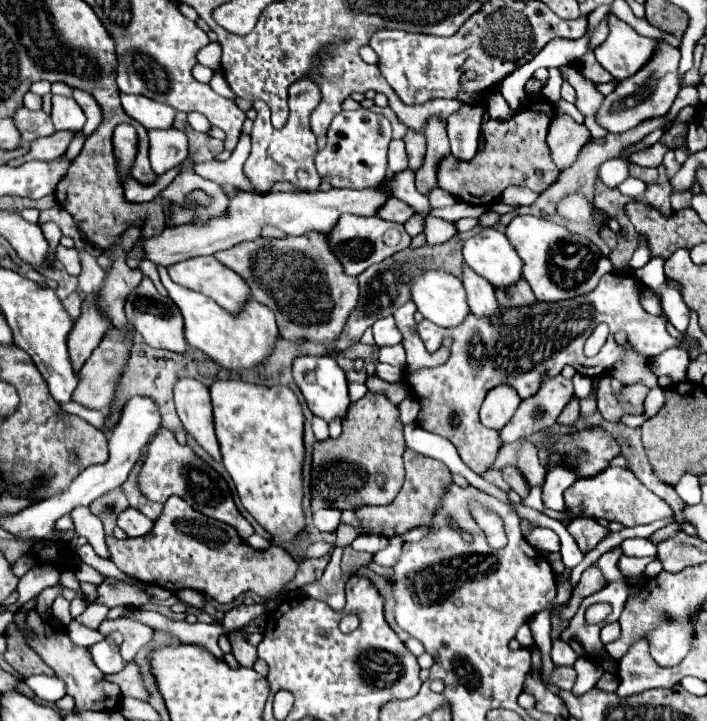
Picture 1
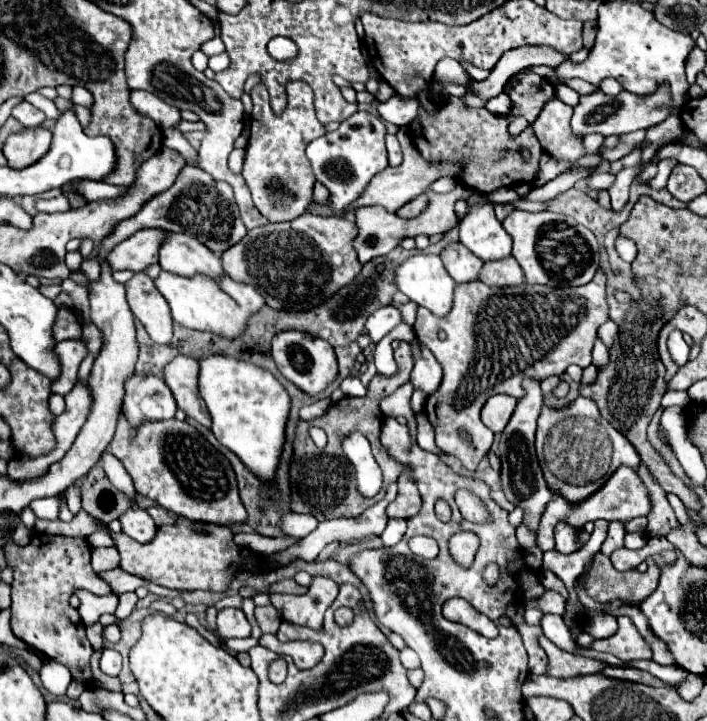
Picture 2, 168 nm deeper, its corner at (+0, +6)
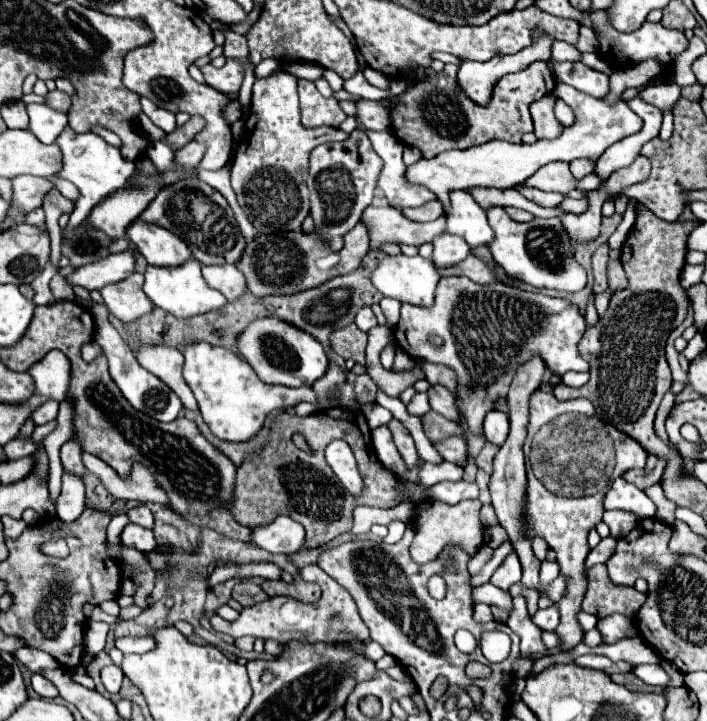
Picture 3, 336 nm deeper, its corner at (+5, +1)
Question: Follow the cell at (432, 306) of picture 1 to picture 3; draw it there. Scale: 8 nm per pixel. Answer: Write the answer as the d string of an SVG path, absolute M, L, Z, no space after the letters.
M388 255L378 263L378 267L372 273L372 283L384 297L392 297L392 299L398 299L400 303L410 303L418 307L432 307L438 281L440 281L440 273L434 267L434 263L420 255L414 255L414 257Z

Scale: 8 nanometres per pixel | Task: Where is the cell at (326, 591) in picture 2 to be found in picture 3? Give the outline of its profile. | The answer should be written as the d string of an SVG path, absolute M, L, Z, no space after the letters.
M310 564L300 570L303 580L314 580L316 584L322 587L322 599L318 599L316 603L302 603L296 601L292 597L270 597L262 603L256 603L252 607L242 609L240 617L236 621L224 621L218 615L210 617L210 623L214 627L214 631L218 633L226 633L234 639L238 637L258 637L258 639L274 639L278 643L286 643L290 639L298 639L298 641L344 641L346 637L356 637L362 641L370 639L368 627L364 625L364 621L360 619L356 605L352 601L352 595L348 595L348 591L344 591L344 587L340 587L336 581L330 579L330 575L324 575L324 571L317 564Z

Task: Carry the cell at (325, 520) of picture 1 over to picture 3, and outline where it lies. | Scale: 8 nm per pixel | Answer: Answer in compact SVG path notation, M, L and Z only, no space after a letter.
M280 515L272 525L254 529L250 543L270 553L296 553L304 541L304 527L294 519Z

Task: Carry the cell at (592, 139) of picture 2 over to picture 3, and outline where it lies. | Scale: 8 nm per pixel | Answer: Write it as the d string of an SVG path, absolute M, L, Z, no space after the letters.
M554 161L544 165L542 169L538 169L530 179L526 179L528 187L536 187L536 189L544 189L544 191L554 191L560 195L568 195L572 189L576 187L576 179L570 173L570 165L566 161Z

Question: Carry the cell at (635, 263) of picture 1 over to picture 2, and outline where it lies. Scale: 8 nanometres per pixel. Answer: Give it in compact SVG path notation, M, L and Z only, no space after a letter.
M619 242L617 244L617 252L619 256L625 260L625 262L633 262L635 256L637 256L637 248L633 242Z

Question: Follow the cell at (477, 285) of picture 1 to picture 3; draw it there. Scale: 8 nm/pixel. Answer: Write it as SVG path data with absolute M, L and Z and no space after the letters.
M444 233L434 239L432 261L434 261L436 269L448 269L456 263L462 263L468 255L470 255L468 243L464 243L464 239L456 237L456 235Z

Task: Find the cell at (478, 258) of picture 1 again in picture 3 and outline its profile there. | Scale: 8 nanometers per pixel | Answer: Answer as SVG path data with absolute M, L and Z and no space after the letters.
M452 191L452 209L448 211L446 231L462 237L470 249L488 247L494 241L494 231L486 221L486 211L468 195L468 191Z

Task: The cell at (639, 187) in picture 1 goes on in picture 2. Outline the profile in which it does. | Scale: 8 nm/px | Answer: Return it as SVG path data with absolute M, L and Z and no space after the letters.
M609 173L592 174L588 182L589 191L608 189L615 181L615 175Z

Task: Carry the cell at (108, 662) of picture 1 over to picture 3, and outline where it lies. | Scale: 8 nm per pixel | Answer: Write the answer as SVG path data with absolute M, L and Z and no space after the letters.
M108 665L108 667L104 667L100 671L100 677L102 677L102 683L104 683L104 687L106 687L108 693L118 693L120 683L124 679L124 673L116 665Z

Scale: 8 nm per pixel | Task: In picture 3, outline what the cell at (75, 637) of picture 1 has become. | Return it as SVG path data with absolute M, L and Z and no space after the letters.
M146 635L146 637L120 637L114 641L114 645L122 653L144 653L144 651L150 651L154 643L152 643L152 637Z

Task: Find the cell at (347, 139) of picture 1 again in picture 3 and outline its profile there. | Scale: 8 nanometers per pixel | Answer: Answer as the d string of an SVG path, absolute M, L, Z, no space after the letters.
M360 127L354 129L346 141L324 143L312 149L310 175L306 181L310 189L310 213L314 217L316 231L322 235L322 239L330 241L330 247L334 251L342 249L342 237L350 229L354 229L354 225L360 221L364 207L372 203L380 171L382 161L376 155L368 135Z

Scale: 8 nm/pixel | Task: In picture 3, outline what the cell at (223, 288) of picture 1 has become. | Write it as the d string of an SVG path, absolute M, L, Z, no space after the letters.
M136 219L128 227L128 239L138 247L148 265L154 267L180 267L194 259L190 249L168 229Z

